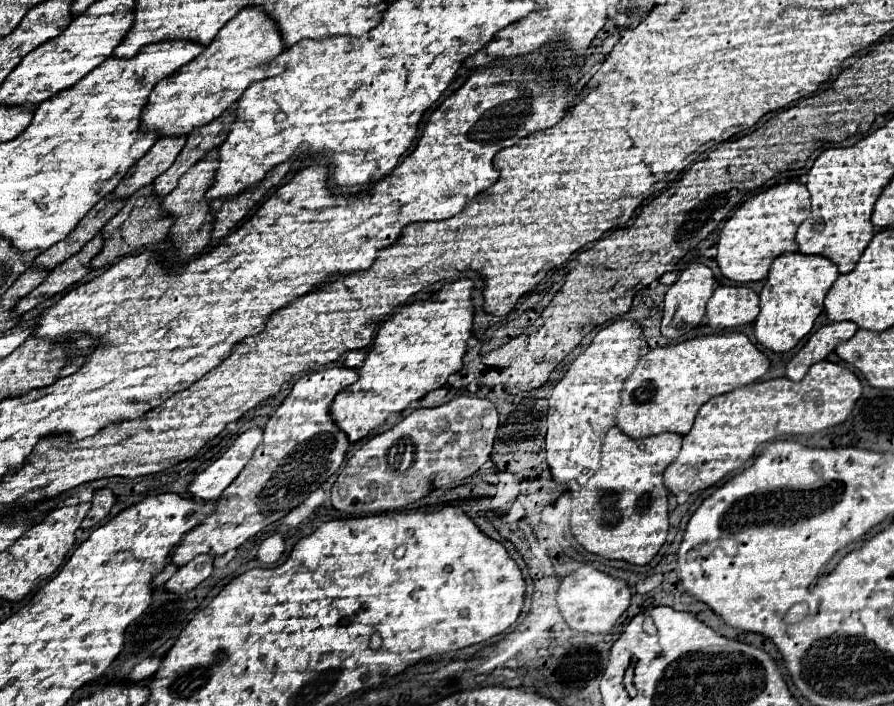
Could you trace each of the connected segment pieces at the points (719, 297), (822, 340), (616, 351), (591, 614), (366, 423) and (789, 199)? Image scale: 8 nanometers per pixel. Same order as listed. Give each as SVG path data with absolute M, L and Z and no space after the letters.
M721 285L707 303L707 325L713 329L729 329L753 323L759 315L759 295L741 285Z
M835 321L823 325L807 339L801 351L789 361L787 377L791 381L801 381L813 363L823 361L831 351L835 351L835 347L841 341L851 339L857 333L857 329L859 327L853 321Z
M619 319L603 327L591 341L591 345L571 363L565 377L553 387L551 399L549 399L549 415L547 415L547 463L551 469L551 475L557 483L569 483L577 479L581 473L595 473L599 467L599 451L605 433L615 425L617 407L621 403L619 393L625 385L625 379L631 375L635 365L641 359L641 335L643 329L639 323L629 319Z
M581 565L575 573L561 579L561 587L557 591L557 603L565 623L573 631L581 633L607 633L615 625L615 621L625 613L631 601L631 589L623 579L611 577L591 565Z
M459 279L447 283L425 301L415 301L391 315L379 329L373 349L359 369L359 381L337 393L331 415L349 441L359 441L377 429L389 413L401 413L411 401L447 383L451 373L463 367L467 339L473 327L473 281Z
M789 181L785 185L775 185L763 193L747 199L733 217L727 219L719 243L717 243L717 263L721 273L737 283L761 281L767 277L767 271L775 257L797 251L795 233L799 225L811 213L811 199L805 185Z

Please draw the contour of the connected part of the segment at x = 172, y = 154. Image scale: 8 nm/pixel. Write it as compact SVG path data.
M167 137L157 141L139 161L137 165L131 169L131 173L115 187L115 191L111 193L113 199L127 199L129 195L137 193L143 185L151 185L155 181L155 177L159 177L163 171L167 171L175 157L179 155L179 151L185 145L185 137Z

